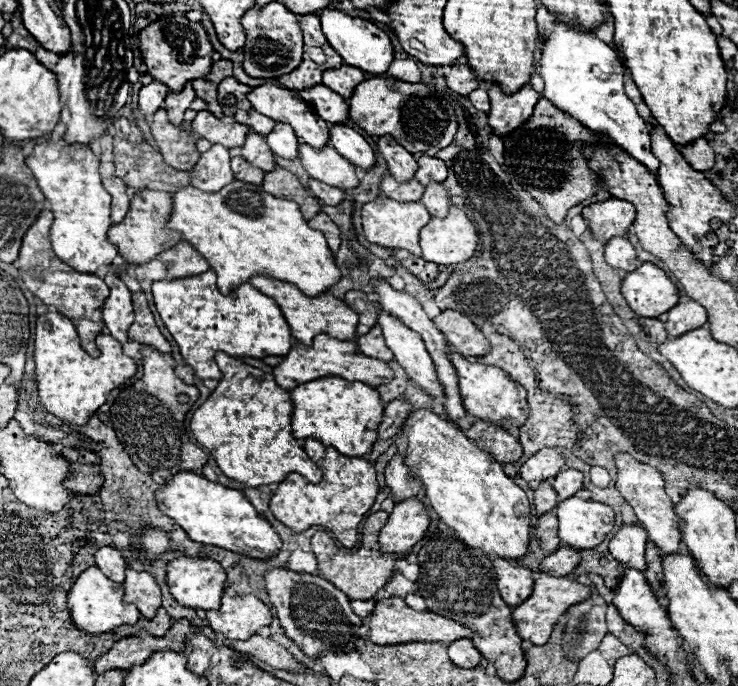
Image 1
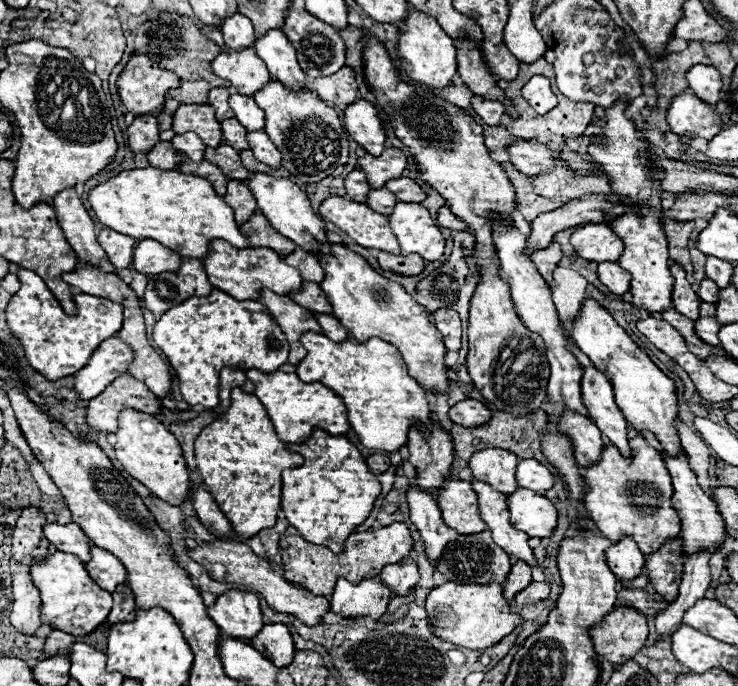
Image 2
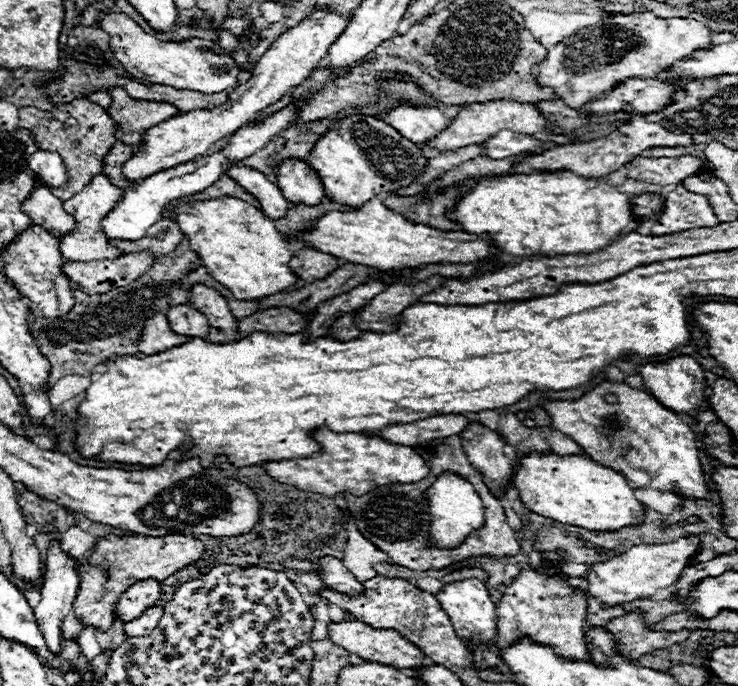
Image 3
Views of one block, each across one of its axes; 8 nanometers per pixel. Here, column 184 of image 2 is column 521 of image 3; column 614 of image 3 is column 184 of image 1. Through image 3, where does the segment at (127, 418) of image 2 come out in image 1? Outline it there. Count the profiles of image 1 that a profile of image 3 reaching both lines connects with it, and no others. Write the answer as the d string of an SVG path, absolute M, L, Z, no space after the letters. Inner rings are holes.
M178 472L168 484L156 492L158 508L174 518L194 542L220 546L248 558L266 560L278 554L282 540L270 522L250 504L250 500L234 488L220 486L194 472Z

